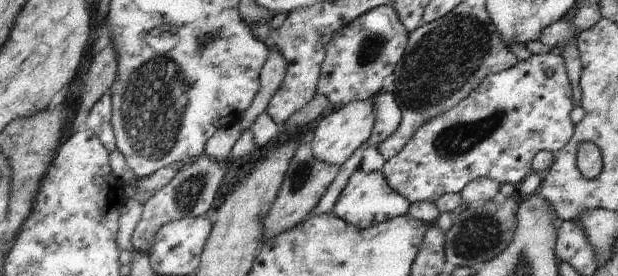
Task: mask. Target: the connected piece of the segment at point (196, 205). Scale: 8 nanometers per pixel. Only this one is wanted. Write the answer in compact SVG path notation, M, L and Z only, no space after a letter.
M204 152L189 165L183 165L183 168L177 171L177 176L174 176L167 186L153 192L147 202L143 204L141 220L131 235L131 244L134 248L148 255L155 244L155 235L161 226L183 220L183 218L205 217L207 212L215 207L215 197L225 176L227 164L228 162L213 160Z

